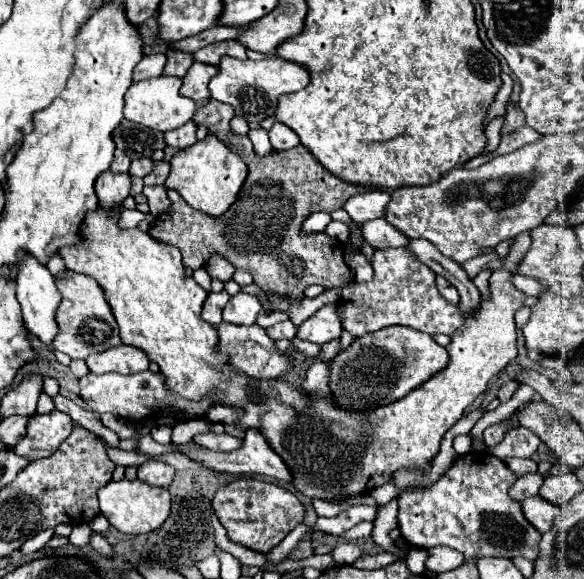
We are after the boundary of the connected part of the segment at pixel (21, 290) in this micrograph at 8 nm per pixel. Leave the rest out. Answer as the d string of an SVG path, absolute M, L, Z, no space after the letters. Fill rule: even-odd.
M18 251L18 271L16 271L16 297L18 303L22 307L22 315L24 315L24 325L30 333L34 333L44 345L52 345L54 335L58 333L56 321L54 321L54 313L56 307L60 303L60 293L54 285L54 277L52 273L36 261L34 255L28 255L28 251Z

